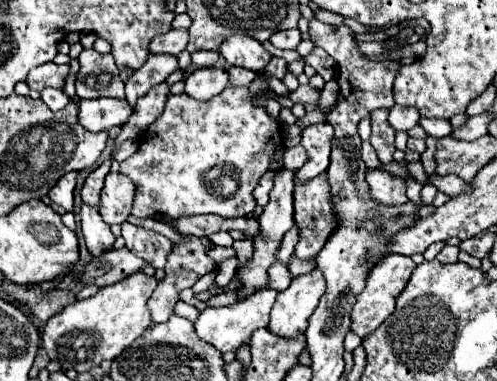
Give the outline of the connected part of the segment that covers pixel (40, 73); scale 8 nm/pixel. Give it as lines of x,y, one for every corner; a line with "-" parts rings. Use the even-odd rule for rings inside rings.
54,62
40,64
34,70
30,70
26,82
28,82
30,90
38,90
38,92
42,92
44,88
58,88
58,90
62,90
68,70
70,70
68,64
62,64
62,66
58,66

